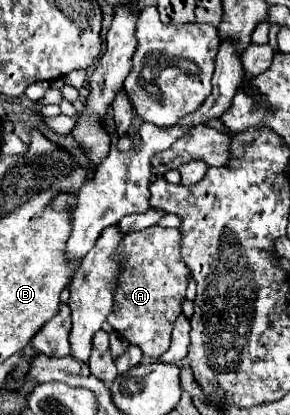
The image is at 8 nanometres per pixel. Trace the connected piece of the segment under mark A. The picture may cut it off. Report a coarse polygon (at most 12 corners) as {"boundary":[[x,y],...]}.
{"boundary":[[176,228],[126,234],[108,324],[168,350],[186,276]]}

